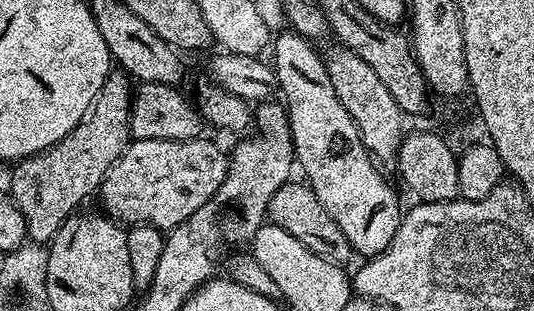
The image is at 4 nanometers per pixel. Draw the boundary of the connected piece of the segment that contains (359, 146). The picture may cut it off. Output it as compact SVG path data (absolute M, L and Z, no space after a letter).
M287 32L288 34L275 35L274 41L270 46L271 65L276 71L276 80L278 83L279 93L282 95L282 105L288 112L288 123L290 124L290 132L292 133L292 149L294 151L295 161L304 169L303 177L306 179L307 185L311 186L314 196L318 196L318 204L322 204L322 208L326 208L326 212L330 212L330 217L334 220L334 224L338 224L338 228L342 228L342 233L346 235L346 240L350 240L353 251L357 255L364 254L365 259L375 258L376 255L383 253L388 245L394 240L394 234L398 232L400 227L400 219L402 217L402 205L400 206L400 198L396 195L396 190L390 183L384 179L384 174L379 165L374 161L371 154L368 153L366 144L362 144L362 136L358 132L358 128L354 124L354 120L350 116L350 112L346 112L346 108L342 108L342 100L338 100L338 96L334 92L334 84L330 80L328 71L324 69L324 58L316 55L317 47L300 34L295 32Z

